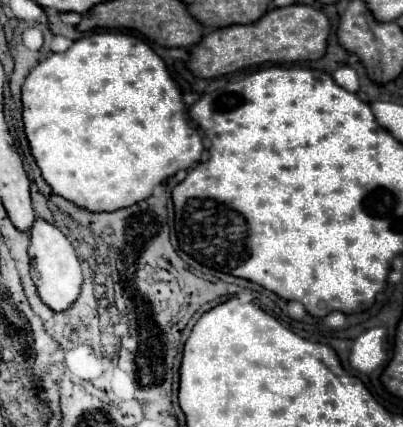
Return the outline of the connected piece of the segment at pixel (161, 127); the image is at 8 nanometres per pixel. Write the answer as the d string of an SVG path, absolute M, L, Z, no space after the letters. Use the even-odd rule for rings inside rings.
M91 34L85 36L77 42L67 52L61 54L49 54L45 60L41 60L25 78L23 88L21 88L21 102L23 102L23 126L25 126L25 136L31 148L31 154L41 170L43 180L51 186L53 194L77 204L79 208L85 208L89 212L115 212L127 206L133 206L145 198L151 196L153 188L173 176L177 170L187 170L193 166L193 162L199 162L201 152L203 152L203 142L201 136L195 128L187 124L185 118L185 104L181 100L181 90L179 86L171 80L165 62L137 36L131 34Z

